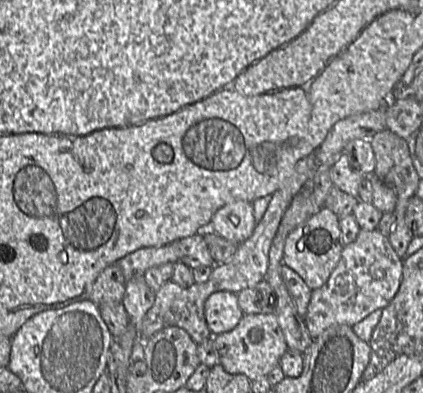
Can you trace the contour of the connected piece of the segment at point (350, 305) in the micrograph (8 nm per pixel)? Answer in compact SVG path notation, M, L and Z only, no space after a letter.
M360 229L356 240L344 246L327 282L312 291L304 316L311 337L317 338L333 325L353 326L375 310L385 308L399 290L402 271L403 259L396 254L388 237L377 229Z

